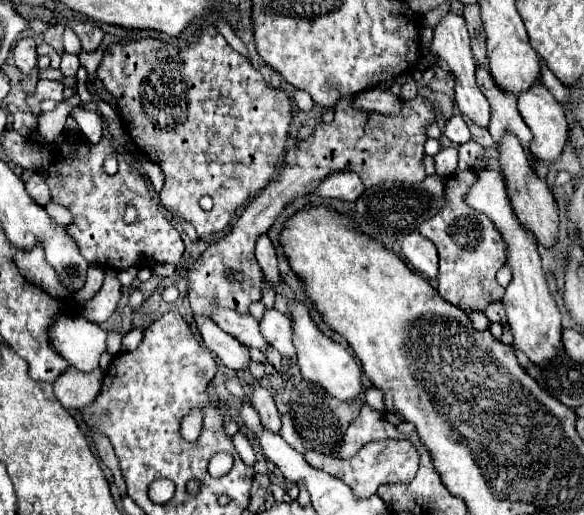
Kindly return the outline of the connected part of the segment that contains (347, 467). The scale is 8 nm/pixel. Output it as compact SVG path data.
M382 440L382 442L370 442L366 444L356 456L348 460L330 460L330 456L314 456L308 458L308 464L316 470L324 470L330 476L336 476L344 484L348 484L356 498L370 498L376 494L380 484L390 482L412 482L418 470L418 452L410 442L398 442L398 440Z

